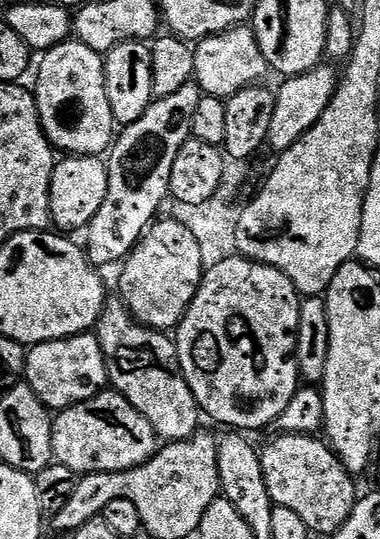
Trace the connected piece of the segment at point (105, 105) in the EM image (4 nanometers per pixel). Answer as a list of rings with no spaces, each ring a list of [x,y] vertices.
[[[75,38],[54,46],[39,57],[40,73],[36,76],[34,95],[40,121],[53,149],[73,156],[103,157],[111,149],[117,135],[118,125],[110,110],[110,98],[106,94],[106,74],[104,73],[104,56],[90,50],[90,46],[81,44]]]

